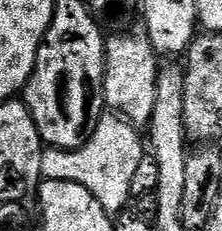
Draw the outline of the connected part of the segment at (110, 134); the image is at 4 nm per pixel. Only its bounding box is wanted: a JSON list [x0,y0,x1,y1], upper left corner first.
[42,111,144,215]

